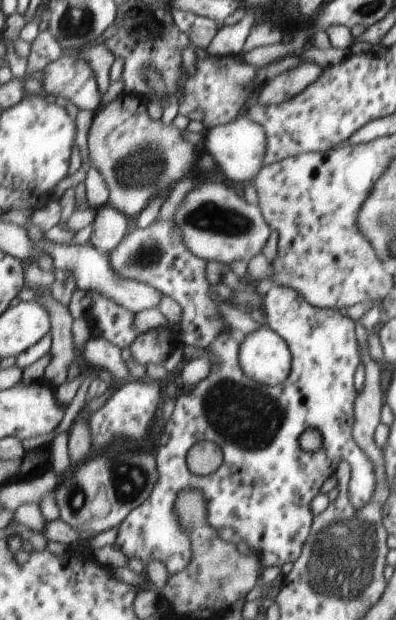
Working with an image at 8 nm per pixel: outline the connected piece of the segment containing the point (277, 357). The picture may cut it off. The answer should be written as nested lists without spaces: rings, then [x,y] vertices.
[[[262,326],[243,337],[240,362],[245,375],[257,383],[279,385],[289,377],[291,352],[278,333]]]

